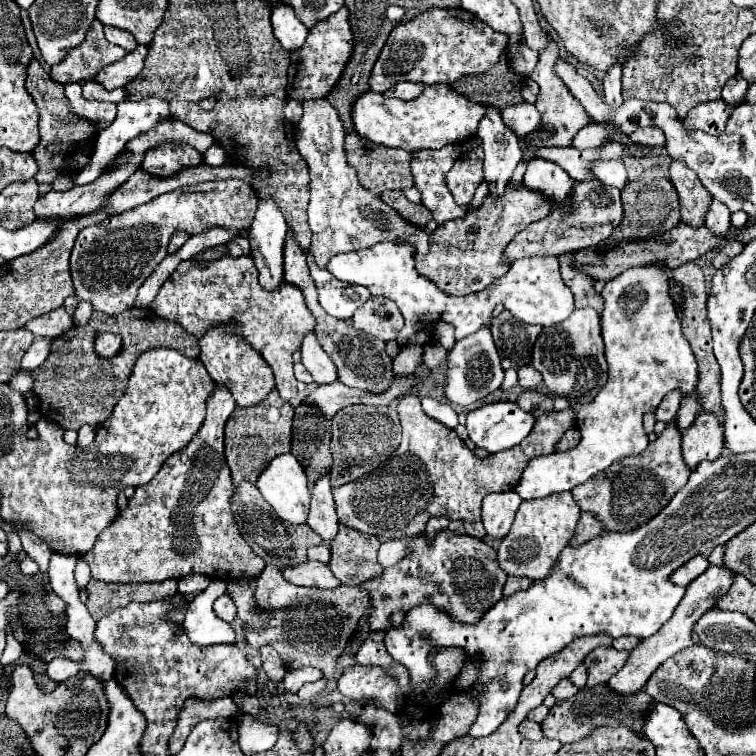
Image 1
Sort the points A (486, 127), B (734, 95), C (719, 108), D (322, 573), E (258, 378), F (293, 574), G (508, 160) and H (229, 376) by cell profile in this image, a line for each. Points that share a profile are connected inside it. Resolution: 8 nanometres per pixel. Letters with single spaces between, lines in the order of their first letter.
A G
B
C
D F
E H

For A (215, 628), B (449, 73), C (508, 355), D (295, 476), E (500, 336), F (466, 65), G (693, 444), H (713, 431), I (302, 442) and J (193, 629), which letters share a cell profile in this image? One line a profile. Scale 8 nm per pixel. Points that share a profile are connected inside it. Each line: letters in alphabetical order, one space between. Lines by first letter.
A J
B F
C E
D
G H
I

